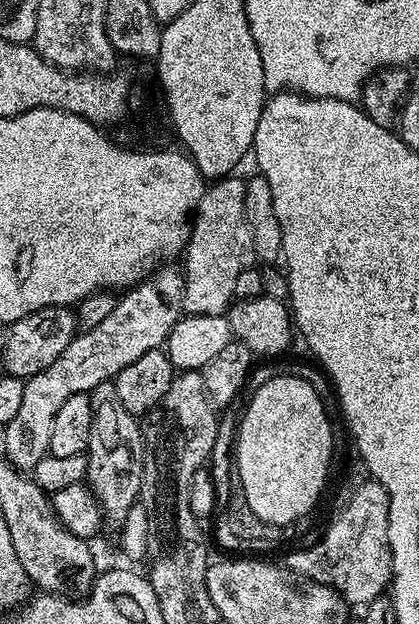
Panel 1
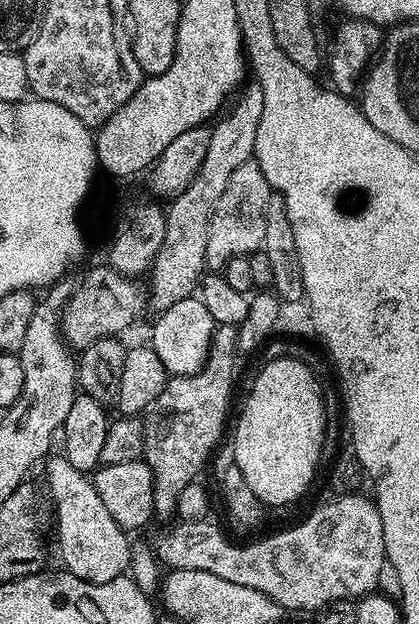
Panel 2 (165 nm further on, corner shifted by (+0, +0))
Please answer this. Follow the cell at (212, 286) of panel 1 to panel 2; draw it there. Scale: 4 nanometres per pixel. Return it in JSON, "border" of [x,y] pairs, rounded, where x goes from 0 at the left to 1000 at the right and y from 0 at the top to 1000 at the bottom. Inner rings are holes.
{"border":[[[604,253],[578,260],[549,292],[520,317],[520,330],[511,330],[501,349],[501,381],[492,381],[489,425],[506,433],[532,433],[539,420],[561,410],[592,410],[613,402],[630,389],[635,375],[635,330],[654,313],[649,300],[635,292],[635,279],[625,279],[625,266]]]}

